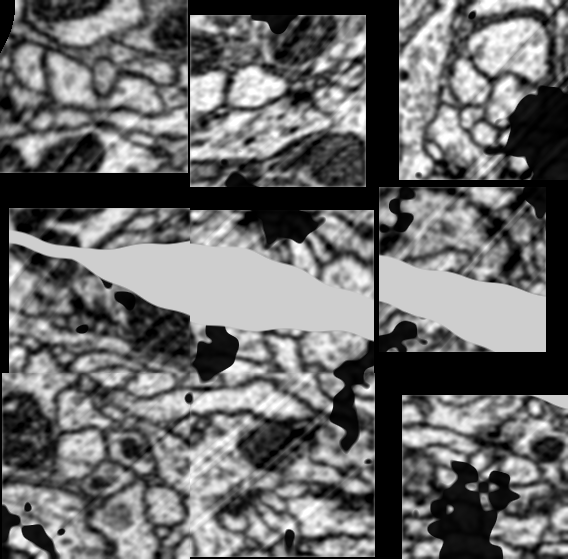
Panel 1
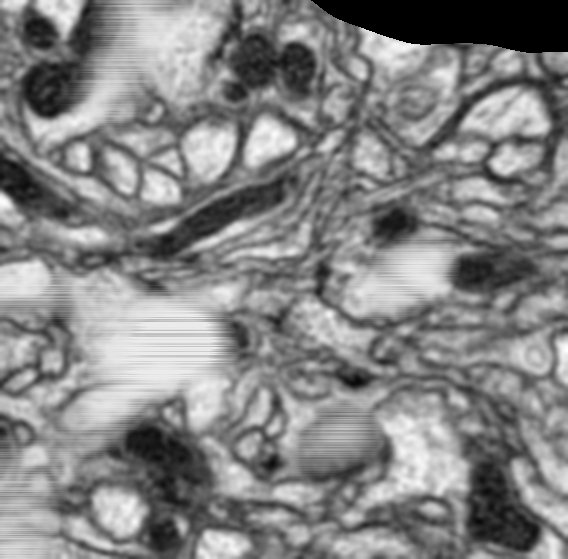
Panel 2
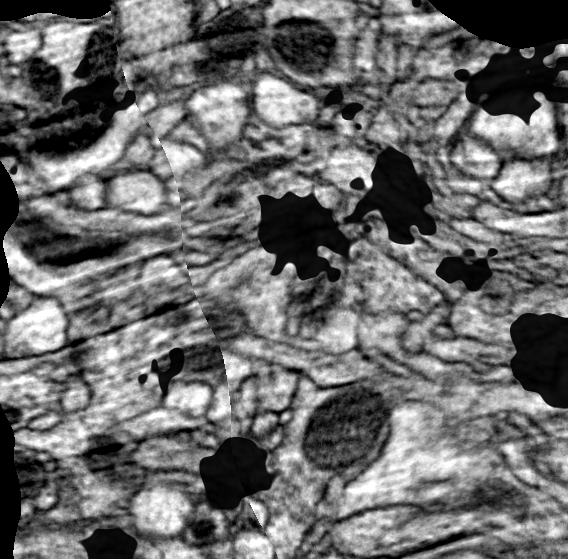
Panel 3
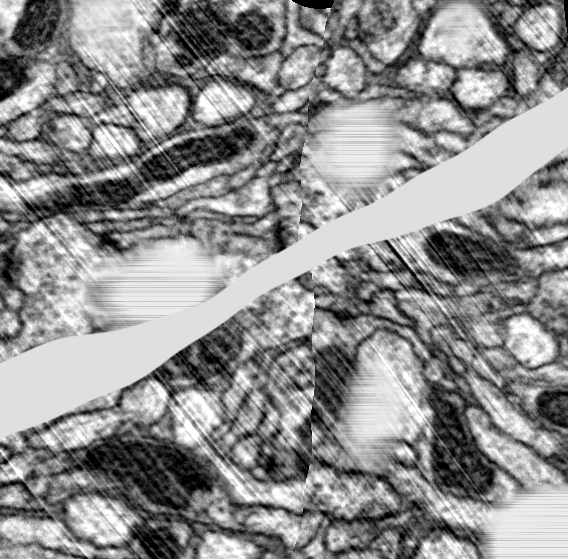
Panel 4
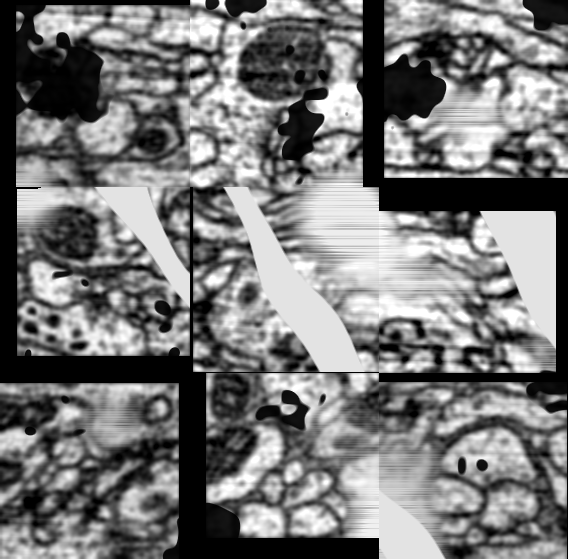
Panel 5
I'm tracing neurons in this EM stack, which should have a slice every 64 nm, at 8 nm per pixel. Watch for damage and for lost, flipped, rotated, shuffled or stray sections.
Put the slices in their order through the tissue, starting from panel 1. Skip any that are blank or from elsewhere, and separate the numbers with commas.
1, 5, 3, 2, 4

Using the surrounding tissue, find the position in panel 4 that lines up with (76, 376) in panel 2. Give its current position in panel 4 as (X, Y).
(32, 334)

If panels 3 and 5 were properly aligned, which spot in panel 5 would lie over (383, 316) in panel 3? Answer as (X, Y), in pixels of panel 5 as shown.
(518, 129)

